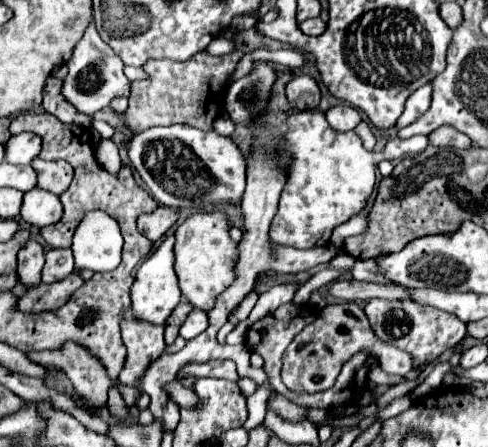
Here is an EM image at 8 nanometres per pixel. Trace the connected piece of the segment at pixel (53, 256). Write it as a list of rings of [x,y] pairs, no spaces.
[[[52,248],[46,252],[46,264],[42,270],[42,282],[58,282],[72,274],[74,258],[70,248]]]

